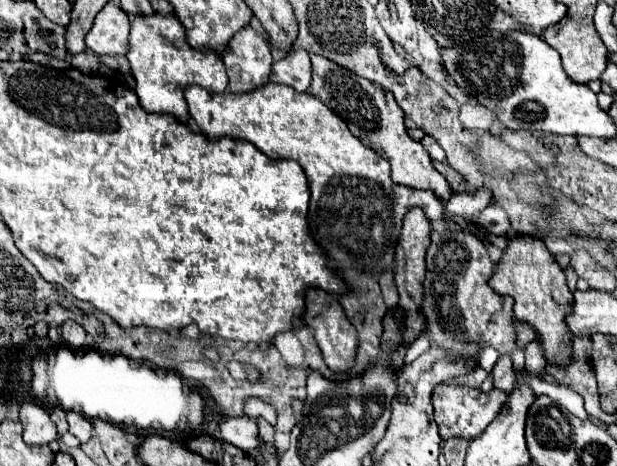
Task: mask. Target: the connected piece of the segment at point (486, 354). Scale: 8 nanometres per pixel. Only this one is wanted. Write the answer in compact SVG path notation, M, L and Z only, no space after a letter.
M485 347L479 353L479 365L481 368L485 369L490 373L499 358L499 353L492 347Z

